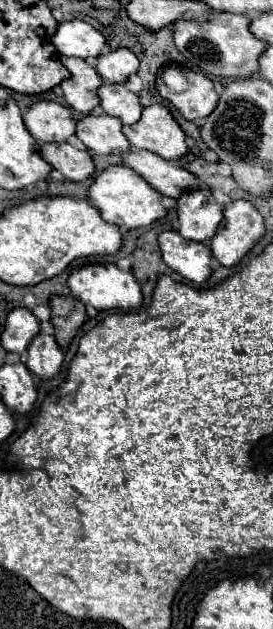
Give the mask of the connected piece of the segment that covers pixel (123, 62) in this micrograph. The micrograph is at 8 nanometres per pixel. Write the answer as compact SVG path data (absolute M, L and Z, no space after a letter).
M116 49L98 59L96 71L108 83L126 83L138 71L138 57L130 49Z

